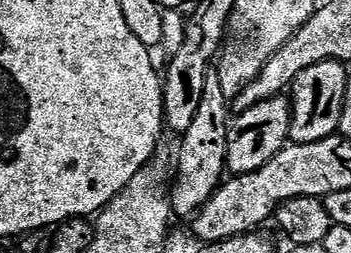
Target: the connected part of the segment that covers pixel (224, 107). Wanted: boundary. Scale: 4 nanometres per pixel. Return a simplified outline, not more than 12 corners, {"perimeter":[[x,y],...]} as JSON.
{"perimeter":[[215,73],[179,136],[172,214],[191,220],[226,175],[230,100]]}

